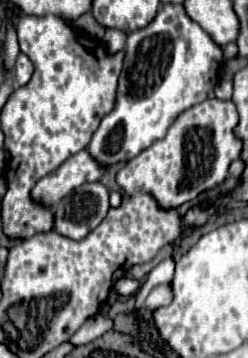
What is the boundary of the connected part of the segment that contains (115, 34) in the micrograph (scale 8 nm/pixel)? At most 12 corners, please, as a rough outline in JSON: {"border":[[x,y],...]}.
{"border":[[106,29],[108,51],[116,53],[124,47],[126,33]]}

